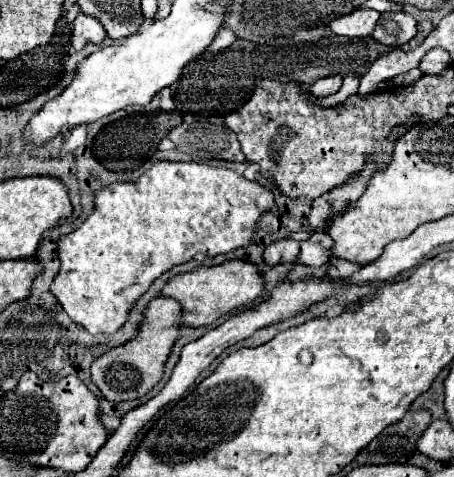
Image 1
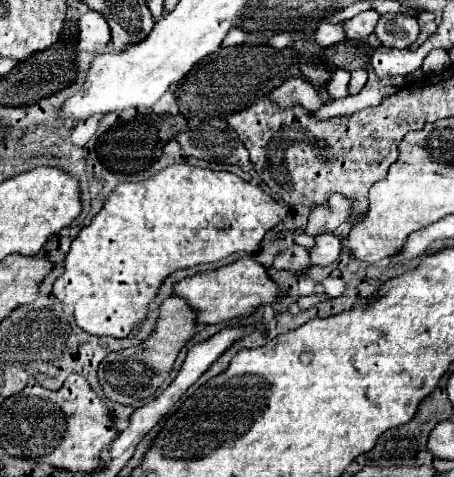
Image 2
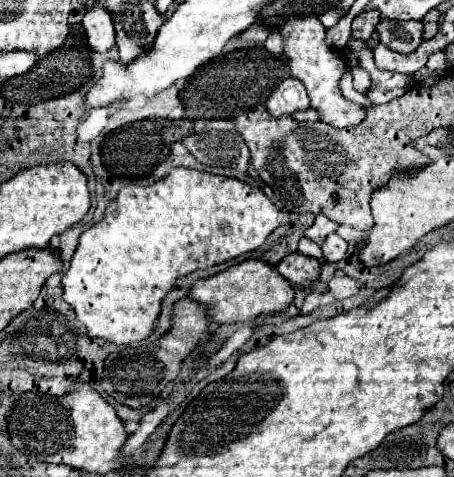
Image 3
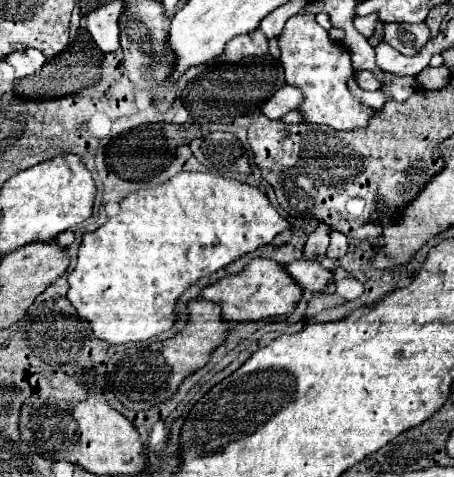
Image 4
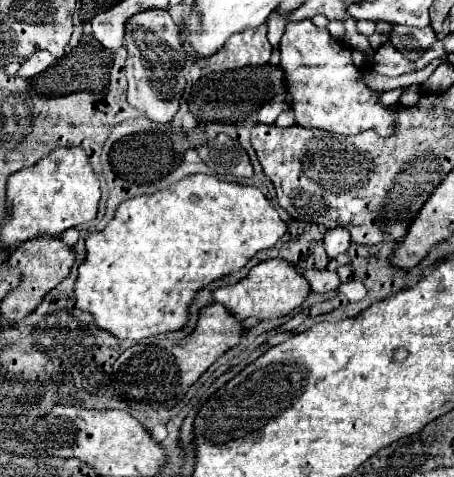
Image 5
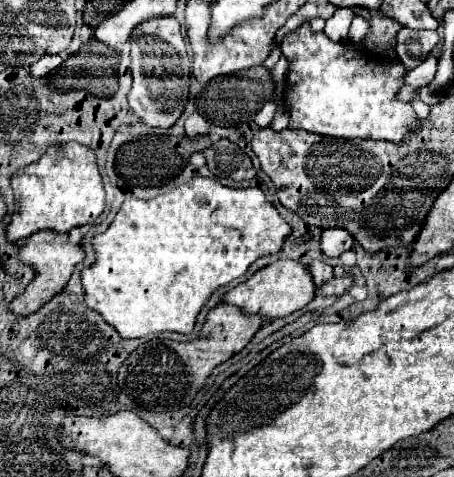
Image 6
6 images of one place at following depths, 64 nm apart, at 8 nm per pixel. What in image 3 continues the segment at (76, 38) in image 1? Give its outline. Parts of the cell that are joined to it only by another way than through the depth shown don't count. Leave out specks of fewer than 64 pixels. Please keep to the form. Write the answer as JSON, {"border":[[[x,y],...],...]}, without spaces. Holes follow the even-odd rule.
{"border":[[[92,8],[82,18],[86,42],[92,52],[106,52],[114,46],[114,26],[106,8]]]}

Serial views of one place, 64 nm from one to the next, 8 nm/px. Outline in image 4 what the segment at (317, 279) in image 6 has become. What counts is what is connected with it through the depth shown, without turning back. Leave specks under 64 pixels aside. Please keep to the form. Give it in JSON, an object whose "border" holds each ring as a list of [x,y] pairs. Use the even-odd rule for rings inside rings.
{"border":[[[318,222],[316,230],[308,234],[306,252],[304,252],[304,254],[306,254],[306,258],[316,258],[316,254],[324,256],[326,246],[328,246],[328,238],[330,238],[330,232],[332,232],[332,228],[330,228],[330,226],[326,226],[326,224]]]}

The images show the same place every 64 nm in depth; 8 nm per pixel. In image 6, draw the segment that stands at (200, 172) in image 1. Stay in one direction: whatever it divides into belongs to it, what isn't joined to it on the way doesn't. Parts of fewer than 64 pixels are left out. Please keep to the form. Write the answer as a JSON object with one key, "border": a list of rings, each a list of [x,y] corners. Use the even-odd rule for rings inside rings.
{"border":[[[194,176],[192,180],[188,180],[186,184],[182,186],[176,186],[172,188],[170,192],[166,194],[160,194],[152,200],[138,200],[138,198],[130,198],[126,200],[114,222],[108,226],[108,230],[104,234],[98,234],[92,238],[92,248],[94,248],[94,254],[96,254],[96,262],[90,266],[90,268],[84,268],[82,270],[82,288],[84,288],[84,304],[92,310],[96,310],[104,320],[106,324],[110,324],[112,328],[116,328],[116,332],[122,336],[122,338],[142,338],[142,336],[148,336],[148,334],[154,334],[154,332],[180,332],[180,334],[190,334],[192,328],[194,328],[194,322],[196,322],[196,314],[200,312],[202,304],[210,298],[210,294],[214,292],[214,288],[222,286],[222,284],[228,284],[230,280],[242,276],[248,266],[264,256],[264,254],[272,254],[272,252],[278,252],[280,246],[282,246],[282,240],[290,234],[290,224],[278,214],[278,210],[266,200],[264,192],[260,188],[230,188],[230,186],[224,186],[220,184],[218,180],[214,178],[204,178],[204,176]]]}

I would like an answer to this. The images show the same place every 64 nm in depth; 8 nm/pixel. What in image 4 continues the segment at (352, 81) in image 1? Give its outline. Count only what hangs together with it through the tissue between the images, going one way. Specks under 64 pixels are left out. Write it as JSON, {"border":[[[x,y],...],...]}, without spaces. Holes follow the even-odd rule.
{"border":[[[358,70],[355,72],[354,80],[358,82],[358,86],[365,91],[376,91],[382,84],[372,76],[372,72],[367,70]],[[284,84],[282,88],[276,90],[276,94],[262,106],[262,112],[272,118],[272,120],[280,120],[284,118],[288,112],[296,110],[300,106],[300,100],[302,100],[302,94],[300,94],[300,88],[296,86],[290,86],[290,84]]]}

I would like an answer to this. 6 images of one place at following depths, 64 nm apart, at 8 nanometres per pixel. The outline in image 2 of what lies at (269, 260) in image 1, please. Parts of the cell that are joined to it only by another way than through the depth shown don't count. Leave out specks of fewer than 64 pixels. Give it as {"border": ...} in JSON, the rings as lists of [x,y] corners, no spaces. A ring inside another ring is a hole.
{"border":[[[292,244],[290,248],[278,252],[274,256],[274,264],[272,268],[276,270],[290,270],[290,272],[302,272],[310,266],[310,258],[308,258],[308,252],[304,246],[298,246],[298,244]]]}

